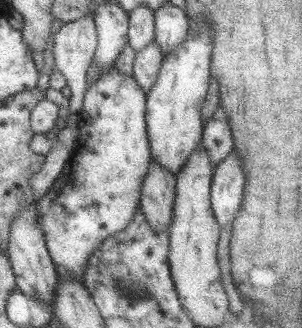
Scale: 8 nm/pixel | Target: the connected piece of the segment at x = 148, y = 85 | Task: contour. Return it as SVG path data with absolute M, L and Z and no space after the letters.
M153 40L144 50L136 52L133 66L133 77L136 79L138 86L141 86L144 94L148 94L160 72L163 54L160 47Z

